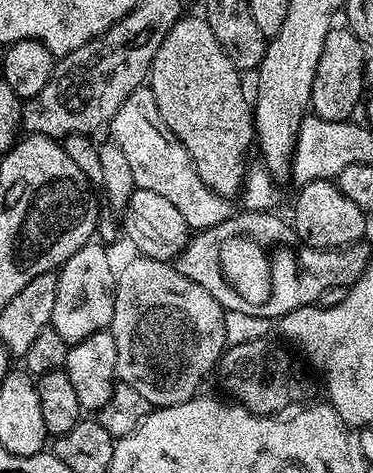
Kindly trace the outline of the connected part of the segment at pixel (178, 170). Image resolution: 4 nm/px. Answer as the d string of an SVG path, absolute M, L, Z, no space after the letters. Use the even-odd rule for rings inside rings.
M142 86L134 90L134 94L130 94L122 106L118 106L118 114L114 114L110 131L111 143L116 144L125 155L137 188L154 190L165 197L175 209L181 211L189 229L203 230L218 226L218 222L230 215L229 201L214 194L206 182L198 178L198 170L190 154L186 154L186 146L182 146L174 130L162 122L162 114L158 114L158 102L154 102L151 87Z

